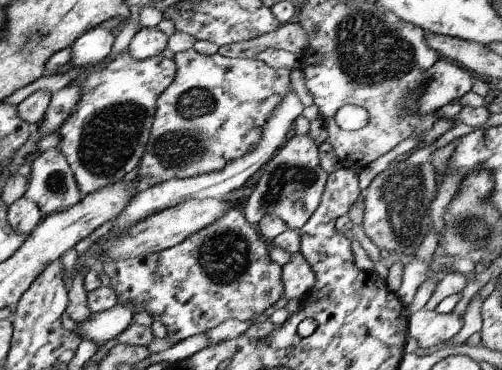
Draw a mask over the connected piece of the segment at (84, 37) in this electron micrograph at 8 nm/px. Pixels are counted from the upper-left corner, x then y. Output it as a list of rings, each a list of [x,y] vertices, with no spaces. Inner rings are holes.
[[[103,25],[82,33],[71,44],[71,59],[68,64],[71,68],[86,68],[100,63],[110,52],[114,35],[114,32],[110,32]]]

